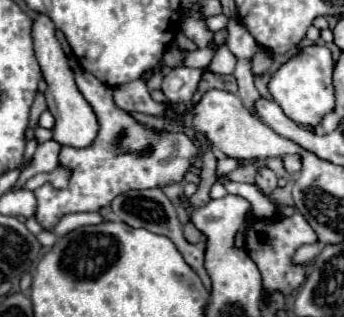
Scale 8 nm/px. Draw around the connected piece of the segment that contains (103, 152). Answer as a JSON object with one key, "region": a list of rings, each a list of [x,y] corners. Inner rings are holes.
{"region":[[[77,67],[73,73],[75,73],[79,91],[83,93],[83,97],[89,101],[89,105],[95,109],[95,115],[99,117],[99,135],[87,149],[71,149],[71,147],[61,149],[59,161],[63,161],[63,165],[71,165],[73,169],[73,177],[65,189],[57,191],[57,189],[51,189],[51,185],[47,183],[35,189],[35,197],[37,197],[35,217],[47,231],[51,231],[65,213],[99,211],[101,207],[107,207],[119,193],[125,193],[131,189],[163,187],[167,183],[181,181],[199,155],[199,149],[187,135],[151,133],[135,119],[131,119],[127,113],[123,113],[113,103],[111,87],[103,85],[95,75],[87,73],[81,67]],[[119,129],[131,129],[131,133],[127,133],[123,141],[117,141]],[[123,145],[127,145],[131,153],[123,153]],[[143,145],[155,145],[155,149],[151,151],[151,157],[147,155],[143,157]]]}

